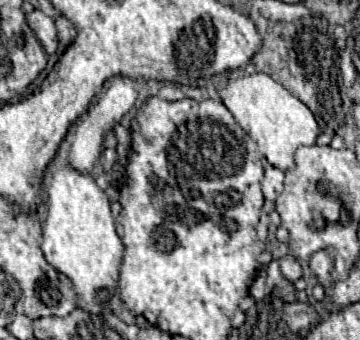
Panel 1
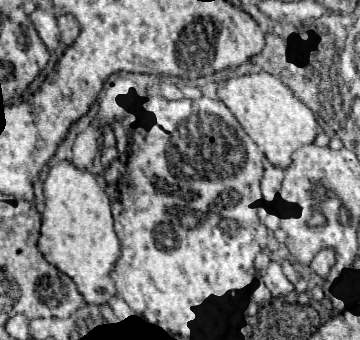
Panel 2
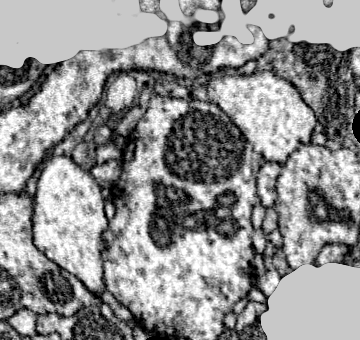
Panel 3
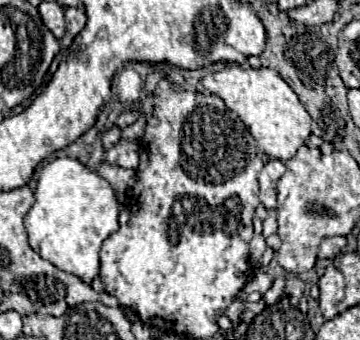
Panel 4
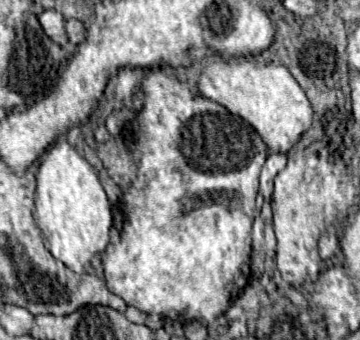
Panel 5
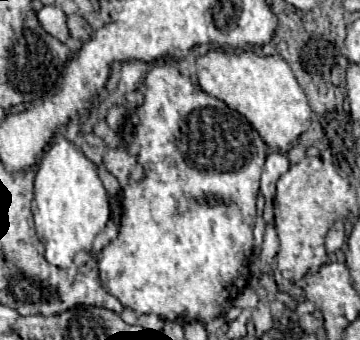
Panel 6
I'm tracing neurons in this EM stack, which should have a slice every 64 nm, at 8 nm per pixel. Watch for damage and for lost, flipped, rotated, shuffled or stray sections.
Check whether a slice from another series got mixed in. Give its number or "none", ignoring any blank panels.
none

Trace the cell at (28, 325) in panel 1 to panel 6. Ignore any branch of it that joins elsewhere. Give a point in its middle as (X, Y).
(0, 318)

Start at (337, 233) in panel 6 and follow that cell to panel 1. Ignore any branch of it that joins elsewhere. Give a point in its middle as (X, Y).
(321, 264)

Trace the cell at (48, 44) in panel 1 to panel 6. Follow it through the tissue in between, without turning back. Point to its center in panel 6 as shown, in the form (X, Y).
(53, 19)

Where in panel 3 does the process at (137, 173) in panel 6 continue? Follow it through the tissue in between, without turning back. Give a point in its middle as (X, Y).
(108, 153)

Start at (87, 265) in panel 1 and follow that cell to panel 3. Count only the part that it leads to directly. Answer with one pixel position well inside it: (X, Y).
(67, 226)

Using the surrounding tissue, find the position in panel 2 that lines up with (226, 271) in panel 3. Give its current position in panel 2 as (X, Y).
(229, 271)

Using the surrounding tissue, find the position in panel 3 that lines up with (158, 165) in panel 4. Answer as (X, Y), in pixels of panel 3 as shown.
(143, 160)

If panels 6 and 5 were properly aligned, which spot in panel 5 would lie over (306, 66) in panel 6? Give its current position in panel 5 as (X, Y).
(307, 71)

